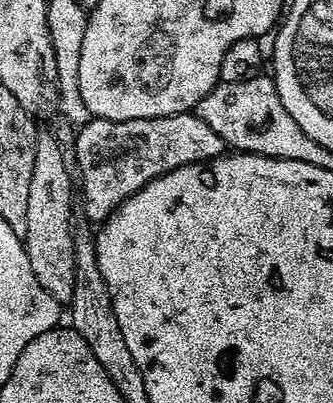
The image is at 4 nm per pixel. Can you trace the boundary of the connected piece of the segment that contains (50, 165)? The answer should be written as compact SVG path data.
M38 132L35 171L31 174L27 198L27 231L23 234L23 240L27 259L31 259L31 271L35 271L35 279L39 279L41 289L62 303L68 303L71 291L75 291L73 189L75 193L75 177L70 162L69 165L65 162L60 143L51 134Z

